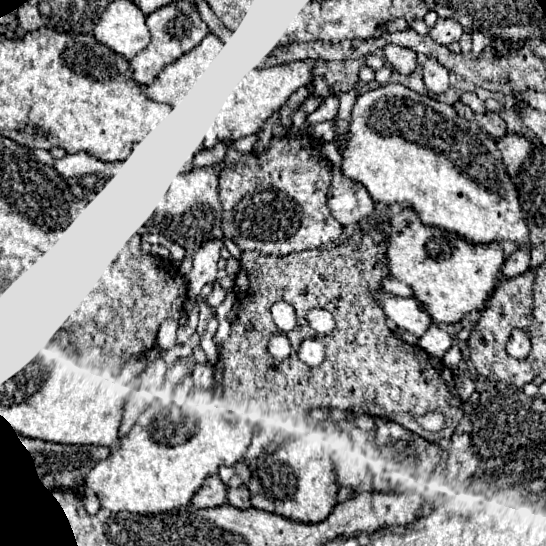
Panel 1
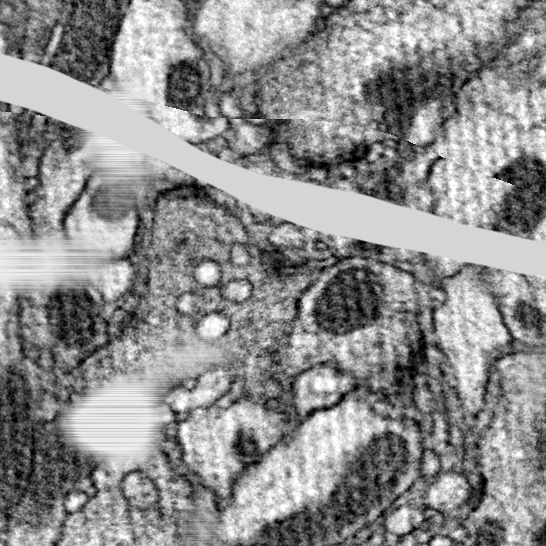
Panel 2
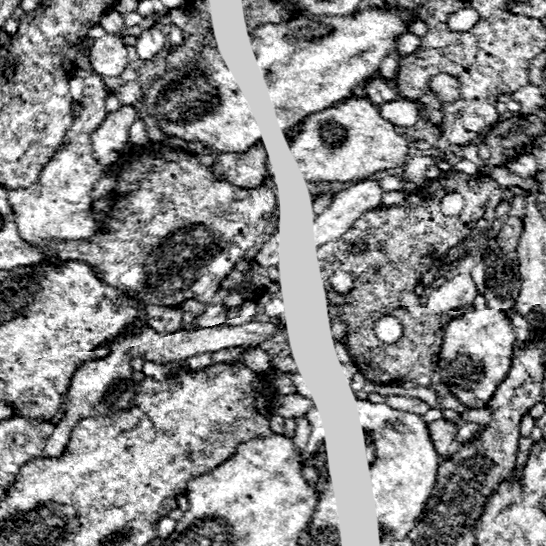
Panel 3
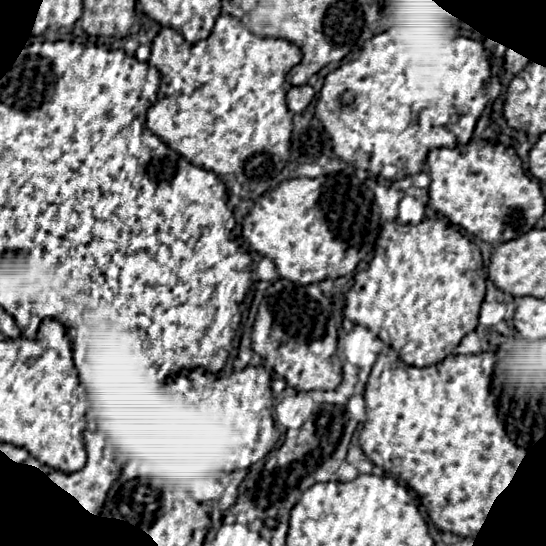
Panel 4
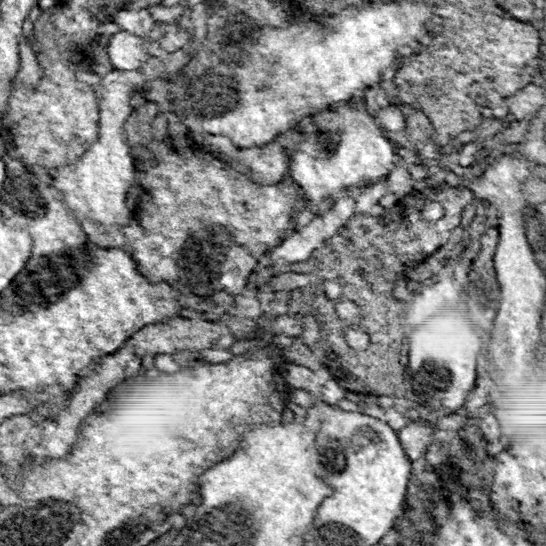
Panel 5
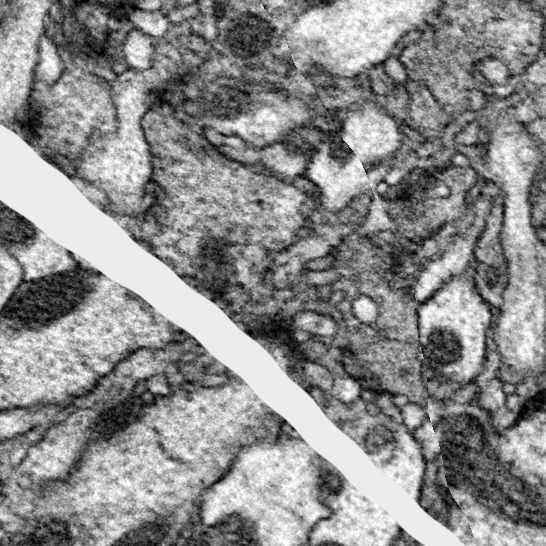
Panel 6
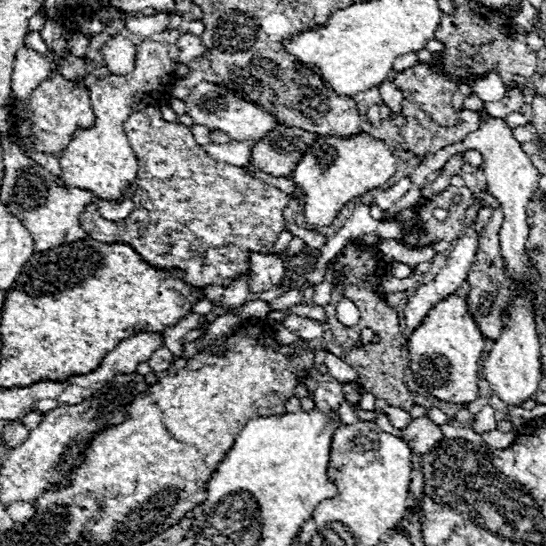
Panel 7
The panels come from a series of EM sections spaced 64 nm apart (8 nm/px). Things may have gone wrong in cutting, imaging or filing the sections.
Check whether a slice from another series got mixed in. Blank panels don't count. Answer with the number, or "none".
4

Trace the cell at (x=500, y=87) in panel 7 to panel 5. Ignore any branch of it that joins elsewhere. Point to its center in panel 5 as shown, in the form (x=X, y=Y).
(x=497, y=103)

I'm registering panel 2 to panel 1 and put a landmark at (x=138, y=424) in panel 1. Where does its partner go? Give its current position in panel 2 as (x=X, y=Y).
(x=202, y=56)

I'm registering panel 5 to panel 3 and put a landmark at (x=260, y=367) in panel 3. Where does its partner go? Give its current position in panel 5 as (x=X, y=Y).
(x=273, y=361)

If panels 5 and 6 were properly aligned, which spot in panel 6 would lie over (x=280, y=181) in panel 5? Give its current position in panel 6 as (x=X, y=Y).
(x=295, y=180)

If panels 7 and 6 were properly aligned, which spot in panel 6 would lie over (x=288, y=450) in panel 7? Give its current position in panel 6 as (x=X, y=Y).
(x=284, y=471)

